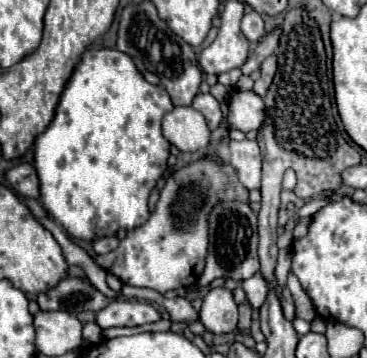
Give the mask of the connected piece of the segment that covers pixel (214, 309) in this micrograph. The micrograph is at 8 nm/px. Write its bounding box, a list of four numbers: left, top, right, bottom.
[199,288,237,334]

